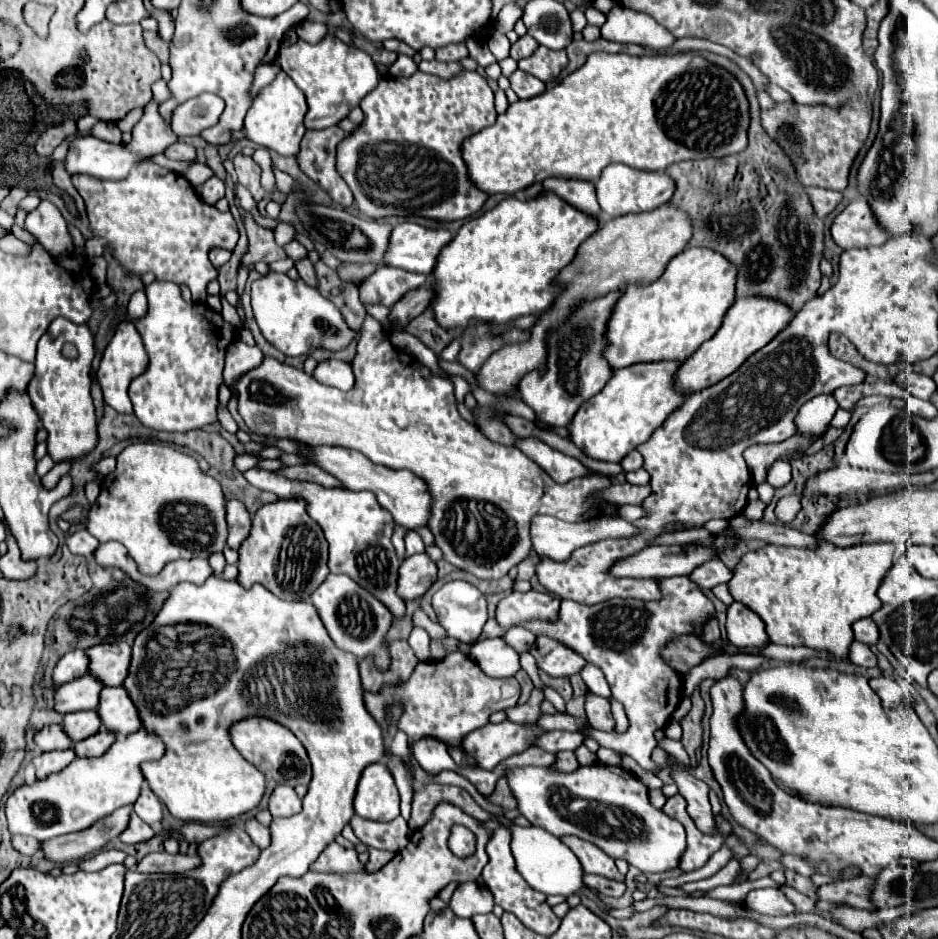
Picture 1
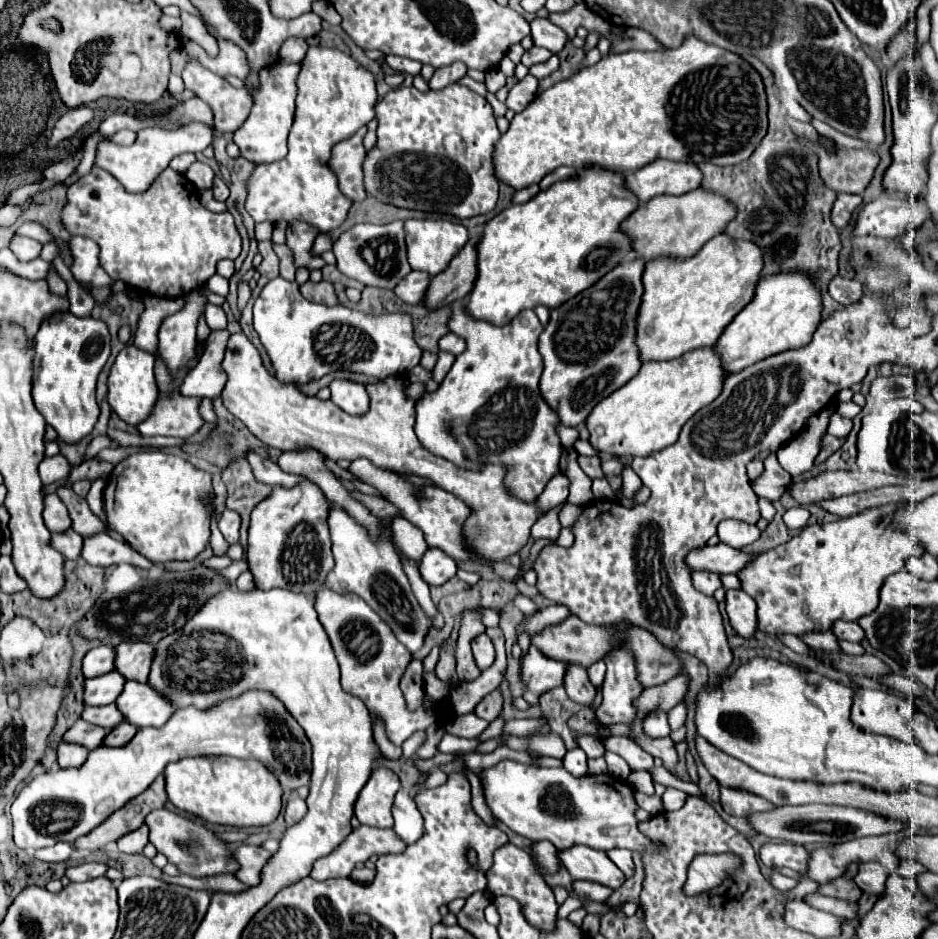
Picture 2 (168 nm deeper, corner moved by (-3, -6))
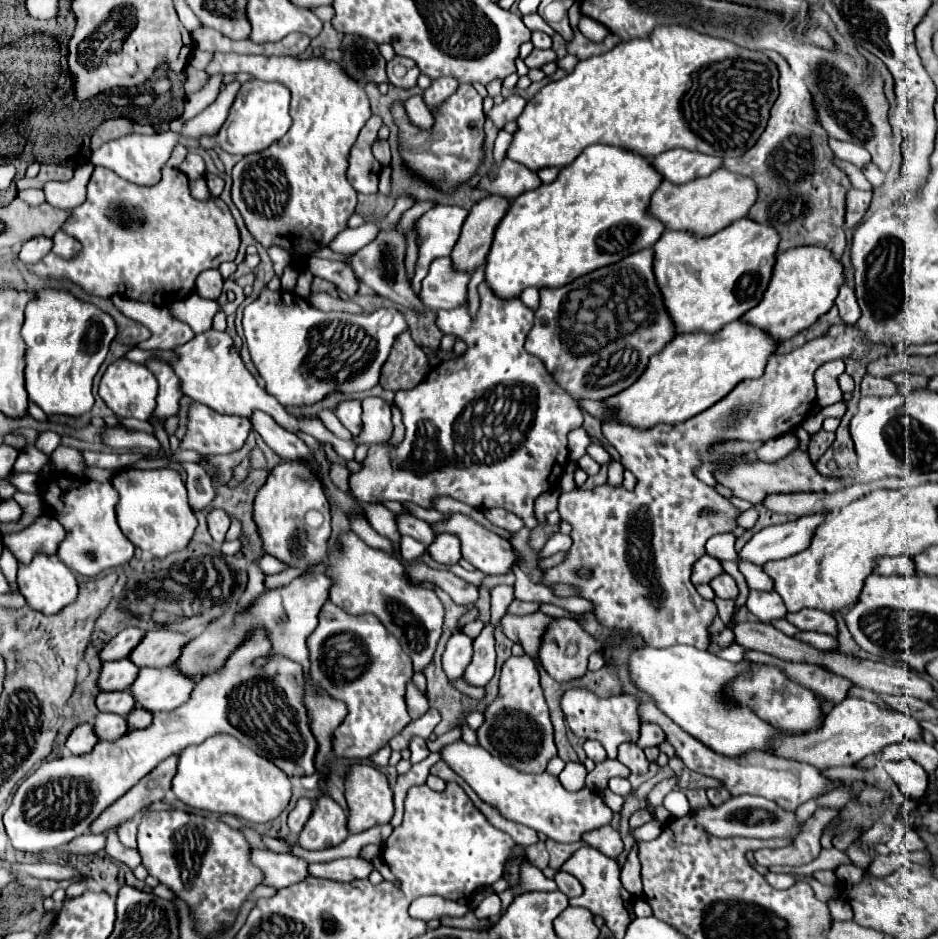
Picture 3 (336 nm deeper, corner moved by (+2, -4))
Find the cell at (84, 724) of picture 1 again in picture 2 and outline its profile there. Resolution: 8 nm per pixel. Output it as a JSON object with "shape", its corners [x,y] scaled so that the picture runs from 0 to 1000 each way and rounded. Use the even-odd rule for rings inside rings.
{"shape":[[[124,749],[117,751],[107,751],[107,753],[92,753],[87,759],[87,766],[100,770],[100,772],[111,772],[113,776],[124,774],[126,770],[130,770],[130,759],[124,753]]]}

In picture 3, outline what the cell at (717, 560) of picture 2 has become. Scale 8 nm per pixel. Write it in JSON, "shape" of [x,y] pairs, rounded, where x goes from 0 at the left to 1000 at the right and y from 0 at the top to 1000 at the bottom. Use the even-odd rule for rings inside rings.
{"shape":[[[858,548],[845,557],[822,559],[801,572],[801,576],[788,587],[790,597],[803,602],[816,602],[818,597],[837,595],[858,585],[867,572],[869,561],[880,548]]]}

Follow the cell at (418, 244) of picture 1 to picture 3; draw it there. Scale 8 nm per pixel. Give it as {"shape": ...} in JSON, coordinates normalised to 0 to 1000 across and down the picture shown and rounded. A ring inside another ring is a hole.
{"shape":[[[464,218],[451,231],[445,233],[442,244],[445,244],[447,276],[445,276],[442,293],[438,297],[438,306],[442,312],[447,310],[449,297],[455,293],[459,278],[466,274],[481,272],[481,265],[491,250],[496,231],[498,231],[498,225],[491,220]]]}

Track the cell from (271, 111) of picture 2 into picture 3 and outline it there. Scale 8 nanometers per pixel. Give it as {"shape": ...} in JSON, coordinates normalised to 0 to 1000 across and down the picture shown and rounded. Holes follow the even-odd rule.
{"shape":[[[275,84],[264,85],[257,91],[251,110],[244,116],[244,125],[240,133],[233,137],[231,146],[215,146],[213,155],[221,160],[233,154],[238,161],[248,165],[265,165],[285,159],[287,154],[291,154],[291,150],[297,150],[310,135],[308,105],[308,95],[295,86],[285,88]]]}

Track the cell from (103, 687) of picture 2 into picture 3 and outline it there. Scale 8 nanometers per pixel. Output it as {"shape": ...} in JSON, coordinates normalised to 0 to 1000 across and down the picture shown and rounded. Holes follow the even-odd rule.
{"shape":[[[138,702],[110,706],[106,715],[106,734],[108,736],[133,736],[146,721],[146,710]]]}

